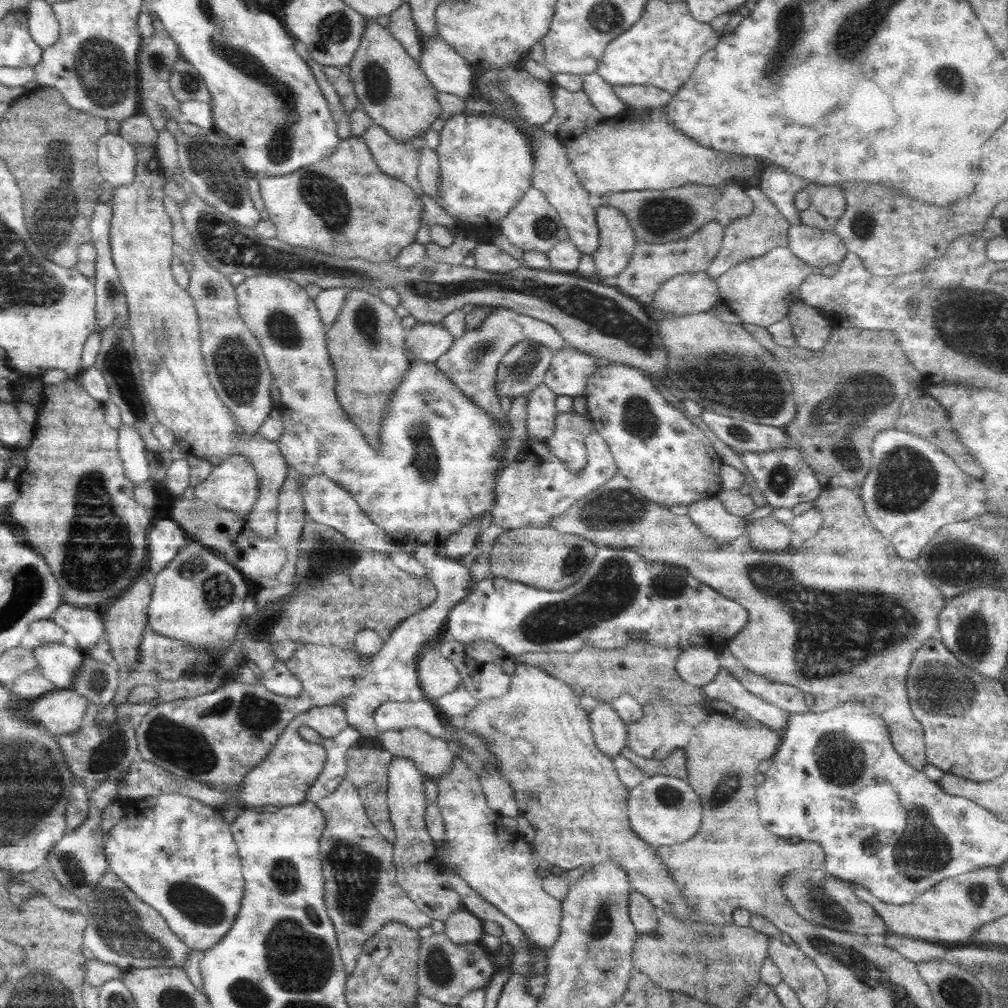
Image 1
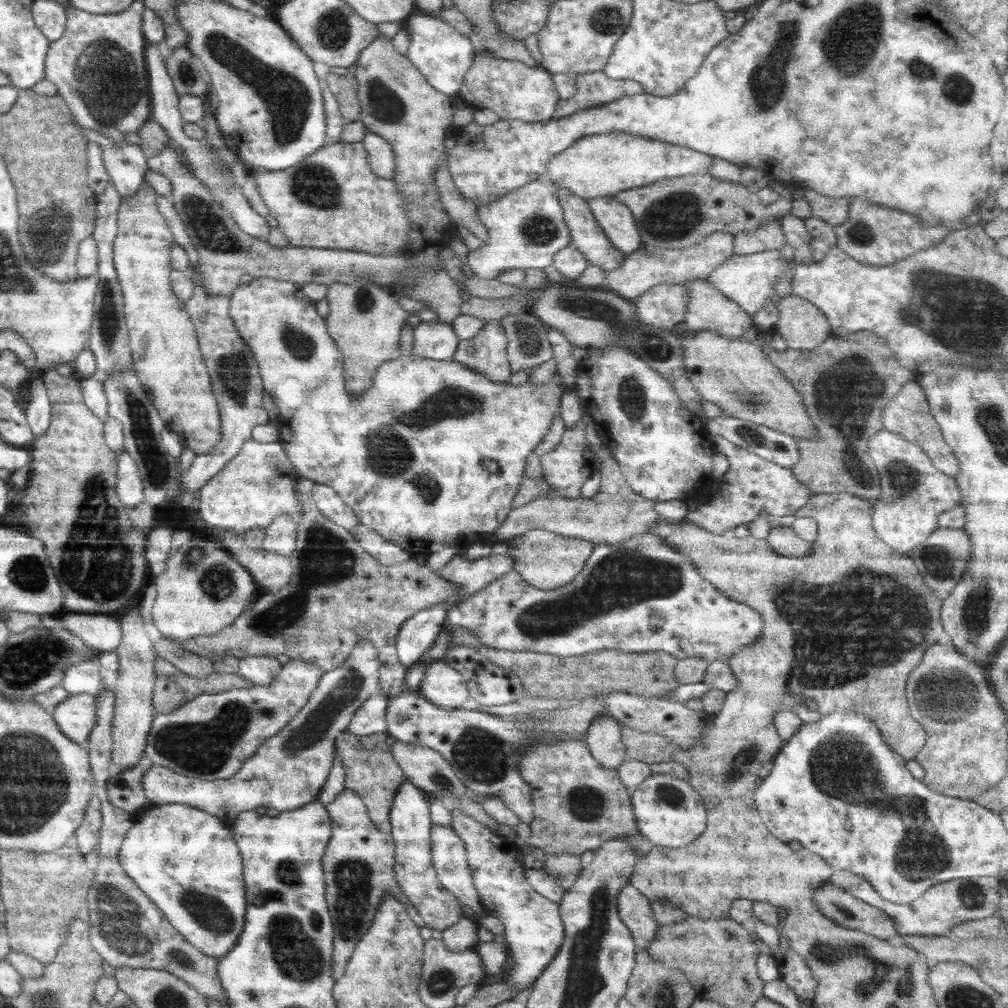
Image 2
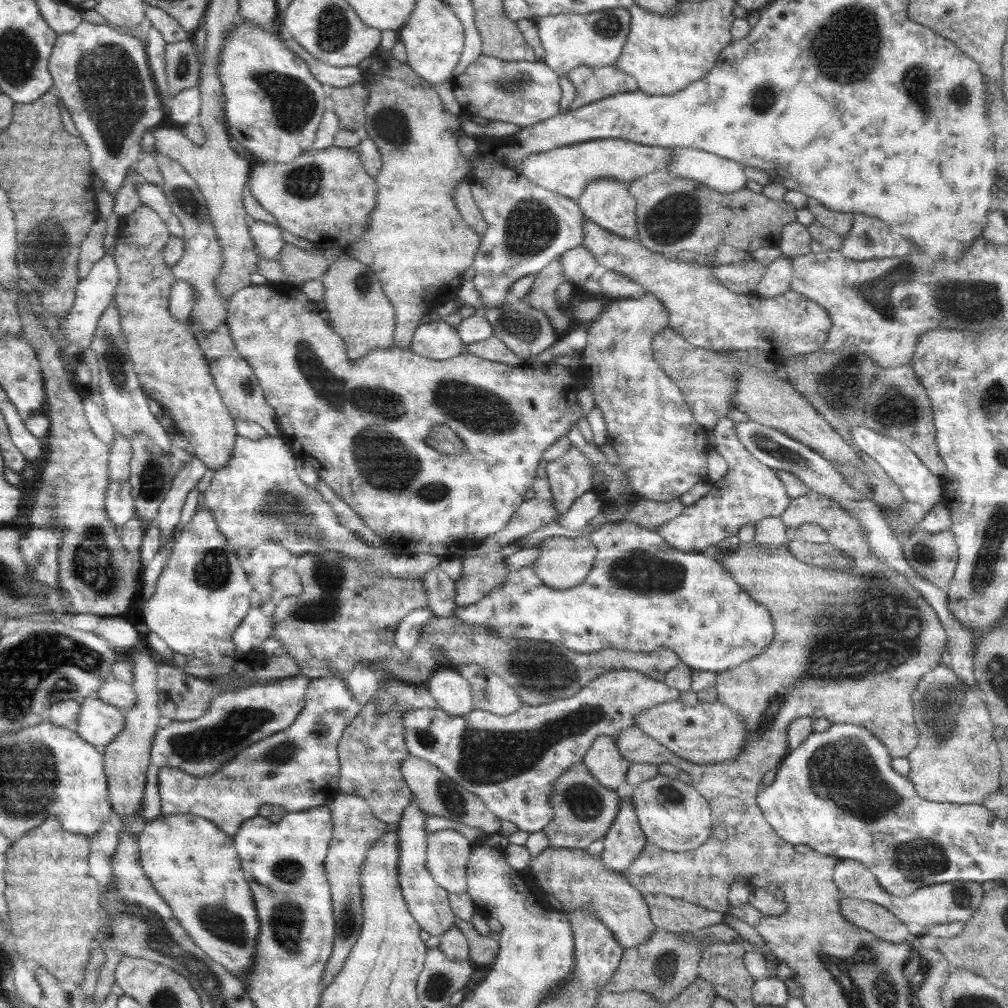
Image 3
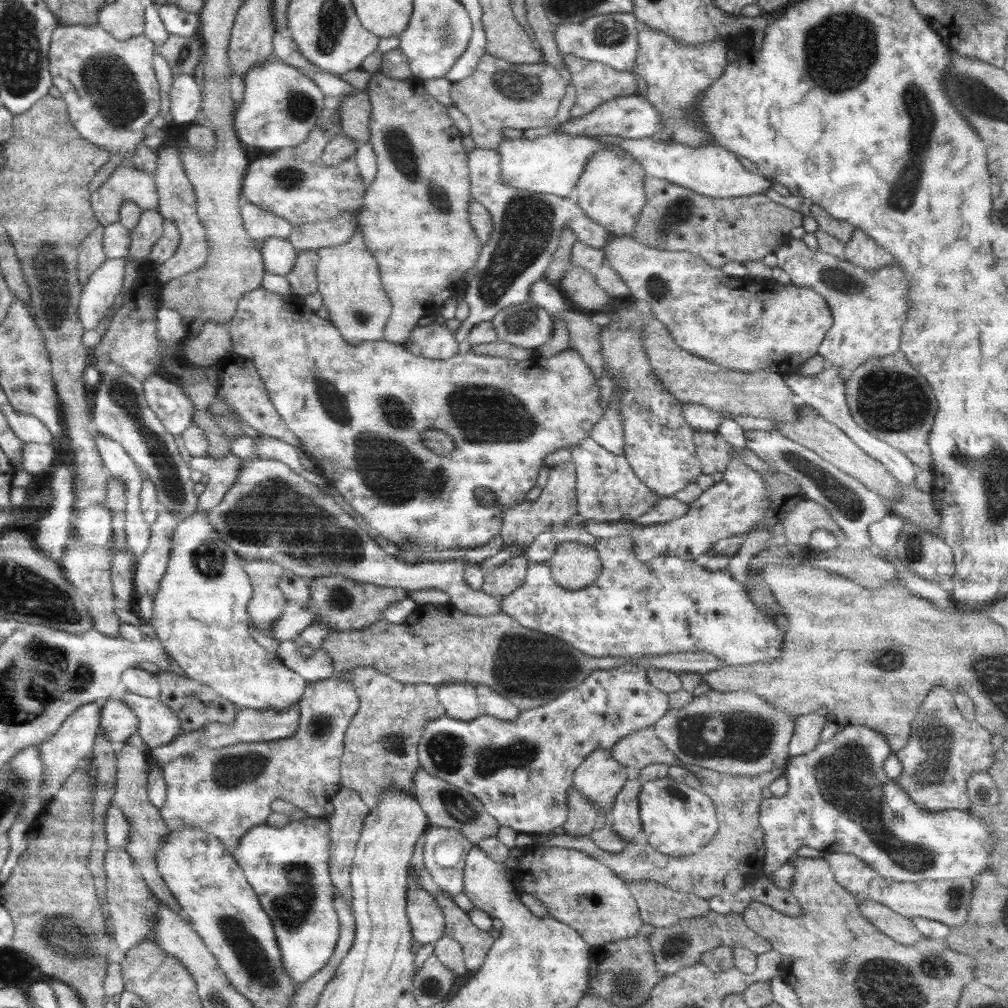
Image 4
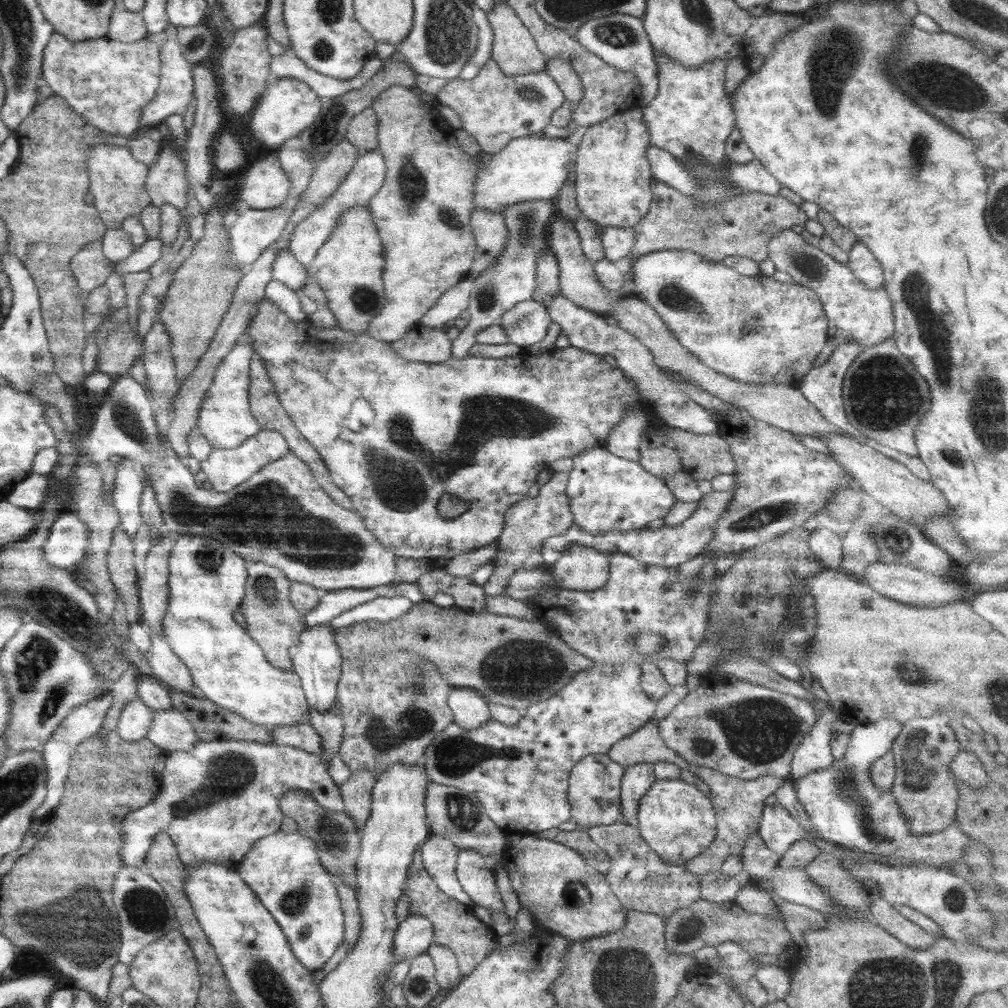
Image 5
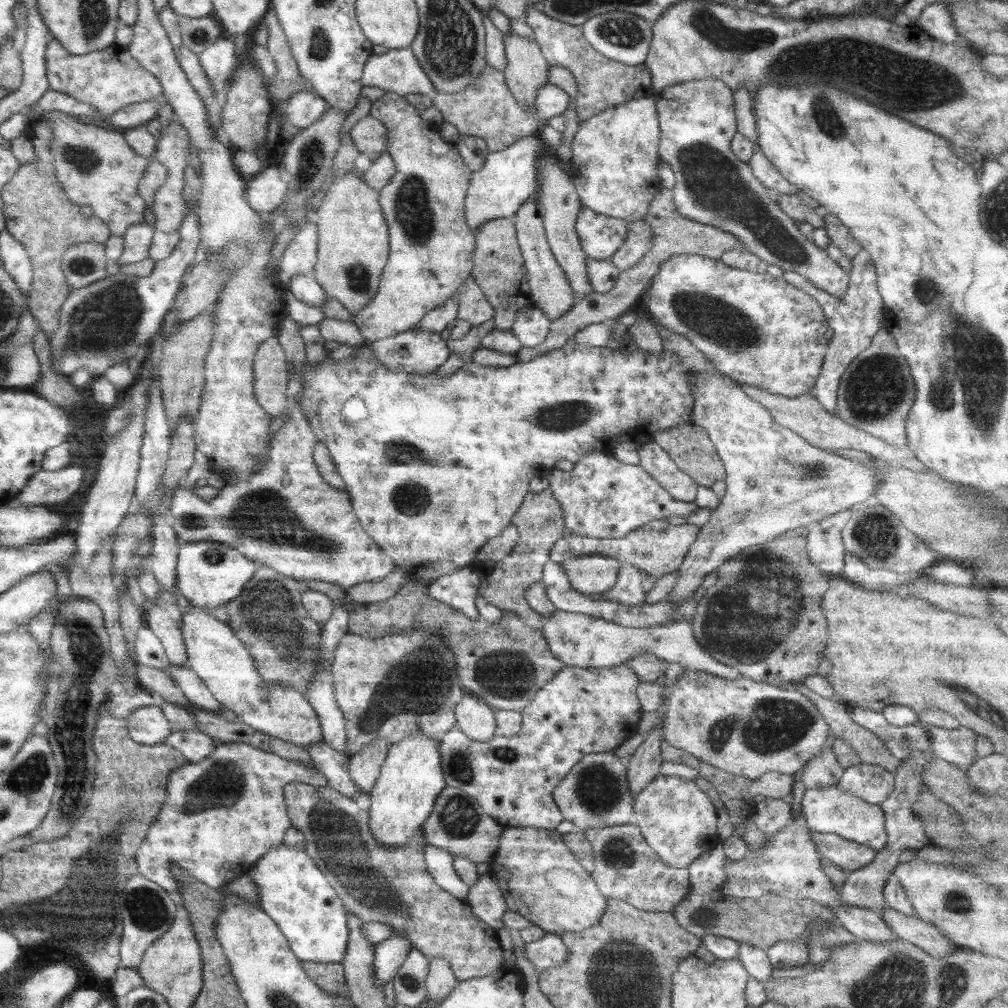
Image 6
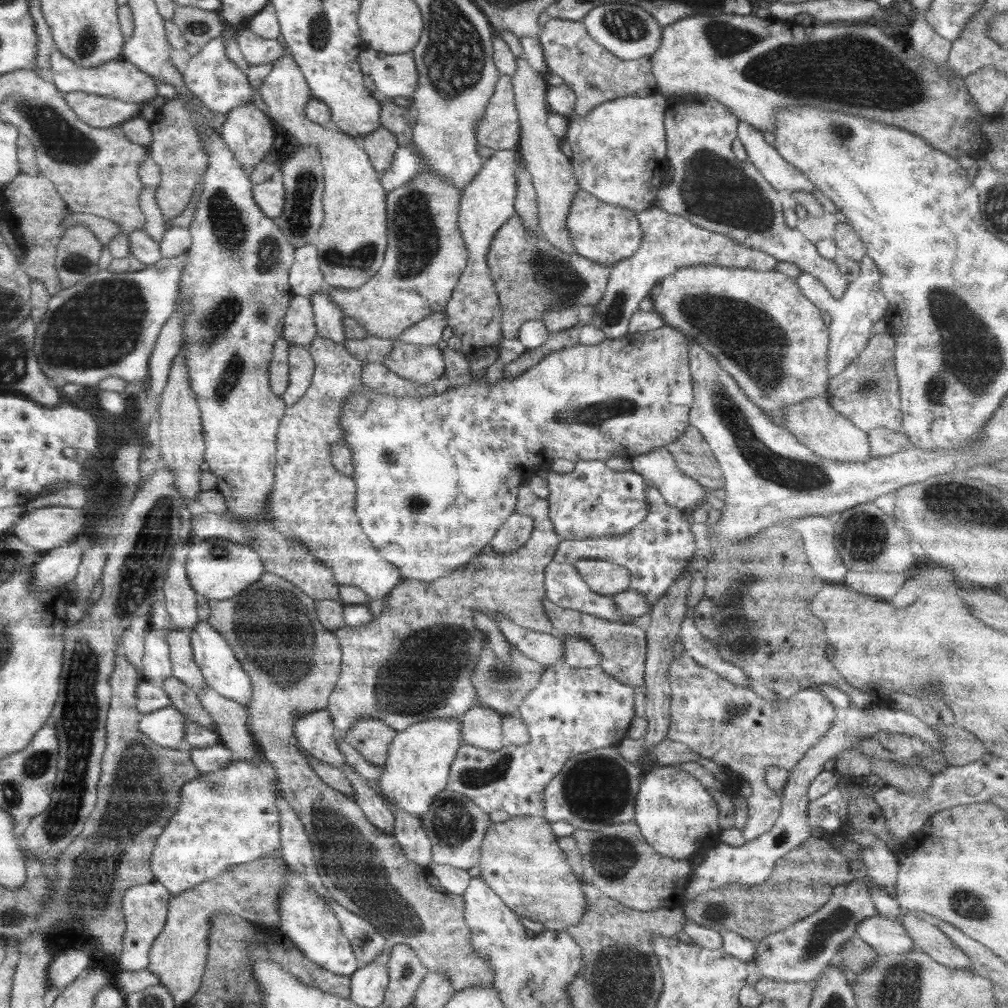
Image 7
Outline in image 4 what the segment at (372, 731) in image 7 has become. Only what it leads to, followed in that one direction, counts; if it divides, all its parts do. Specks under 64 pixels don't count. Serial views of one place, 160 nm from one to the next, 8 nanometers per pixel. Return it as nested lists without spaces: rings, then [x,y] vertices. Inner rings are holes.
[[[341,786],[338,792],[334,795],[333,804],[335,812],[332,813],[328,822],[330,825],[329,837],[331,840],[331,847],[329,850],[329,871],[332,884],[335,886],[343,899],[349,904],[353,901],[352,887],[351,887],[351,866],[357,847],[357,842],[363,829],[366,816],[368,816],[370,809],[368,805],[362,801],[359,792],[352,788]]]

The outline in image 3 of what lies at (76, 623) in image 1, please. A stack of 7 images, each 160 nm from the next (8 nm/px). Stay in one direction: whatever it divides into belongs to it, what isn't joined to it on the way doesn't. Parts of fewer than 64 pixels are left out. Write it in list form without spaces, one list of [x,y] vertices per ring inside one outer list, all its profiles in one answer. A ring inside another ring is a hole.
[[[99,617],[98,626],[92,632],[118,650],[127,650],[140,641],[135,624],[122,617]]]

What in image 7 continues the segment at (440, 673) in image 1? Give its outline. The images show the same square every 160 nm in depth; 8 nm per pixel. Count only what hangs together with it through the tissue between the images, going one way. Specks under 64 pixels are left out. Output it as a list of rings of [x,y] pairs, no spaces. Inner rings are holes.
[[[478,704],[457,719],[461,724],[461,738],[464,743],[492,752],[507,745],[502,730],[502,713]]]

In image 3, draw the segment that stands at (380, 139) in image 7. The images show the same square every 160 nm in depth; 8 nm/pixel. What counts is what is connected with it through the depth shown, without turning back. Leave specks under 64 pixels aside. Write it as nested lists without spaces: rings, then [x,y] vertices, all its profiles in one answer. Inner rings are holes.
[[[354,84],[348,88],[326,87],[326,93],[334,101],[334,114],[342,128],[362,133],[366,118],[368,90],[365,86]]]

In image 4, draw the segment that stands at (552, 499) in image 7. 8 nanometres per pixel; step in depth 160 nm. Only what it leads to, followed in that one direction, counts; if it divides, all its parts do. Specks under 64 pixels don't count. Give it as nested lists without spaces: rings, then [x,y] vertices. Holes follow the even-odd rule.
[[[590,437],[570,448],[570,452],[576,471],[577,512],[583,516],[584,526],[589,520],[598,523],[634,521],[662,498],[641,482],[624,455],[612,454]]]

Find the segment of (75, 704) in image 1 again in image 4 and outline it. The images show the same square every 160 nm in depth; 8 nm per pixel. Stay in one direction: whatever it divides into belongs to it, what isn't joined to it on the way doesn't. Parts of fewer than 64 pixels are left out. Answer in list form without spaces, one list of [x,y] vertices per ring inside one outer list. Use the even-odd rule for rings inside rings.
[[[114,699],[102,702],[99,734],[112,742],[125,743],[138,729],[138,717],[128,704]]]

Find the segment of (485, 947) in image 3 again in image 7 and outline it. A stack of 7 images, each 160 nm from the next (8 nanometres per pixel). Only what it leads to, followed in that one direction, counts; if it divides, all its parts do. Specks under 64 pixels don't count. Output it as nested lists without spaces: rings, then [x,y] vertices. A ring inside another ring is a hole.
[[[264,572],[258,582],[252,583],[246,590],[243,591],[237,598],[223,599],[206,599],[208,606],[210,607],[210,617],[205,621],[210,627],[216,629],[224,640],[230,645],[230,648],[236,655],[236,660],[240,662],[241,668],[249,675],[251,685],[253,688],[251,701],[247,712],[249,713],[249,724],[252,730],[253,737],[257,744],[258,749],[262,752],[262,755],[266,757],[273,765],[277,774],[277,784],[281,788],[281,794],[286,798],[286,801],[290,803],[290,807],[294,809],[294,812],[298,815],[298,818],[304,825],[306,834],[310,839],[316,868],[318,868],[318,876],[321,878],[323,885],[328,889],[331,897],[344,908],[347,908],[350,912],[356,913],[356,916],[364,917],[372,926],[380,932],[385,938],[385,943],[388,948],[395,944],[408,945],[421,960],[424,966],[427,966],[428,970],[436,971],[447,976],[452,983],[452,986],[456,991],[462,990],[468,987],[492,987],[493,986],[493,970],[486,959],[483,959],[471,945],[470,929],[466,924],[464,918],[465,900],[460,896],[454,896],[454,894],[446,892],[444,888],[440,886],[438,879],[432,876],[432,873],[427,867],[419,867],[418,864],[409,861],[406,855],[401,849],[400,843],[396,840],[394,834],[389,835],[385,832],[379,831],[367,818],[366,815],[360,810],[355,800],[350,800],[349,796],[346,796],[342,792],[338,792],[335,788],[328,786],[313,770],[311,764],[305,759],[303,750],[299,747],[297,739],[294,736],[294,721],[302,714],[312,712],[315,710],[326,709],[329,703],[329,696],[332,689],[335,687],[336,681],[339,679],[341,674],[342,666],[342,651],[340,650],[340,643],[338,637],[334,631],[328,630],[318,619],[315,611],[316,602],[308,597],[304,592],[301,592],[294,584],[283,579],[281,576],[276,576],[272,572]]]

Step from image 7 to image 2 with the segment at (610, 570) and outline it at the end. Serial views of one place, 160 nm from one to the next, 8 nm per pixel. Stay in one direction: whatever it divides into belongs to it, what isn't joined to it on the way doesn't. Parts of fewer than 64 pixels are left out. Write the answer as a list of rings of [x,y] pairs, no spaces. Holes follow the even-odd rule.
[[[540,528],[503,543],[508,547],[506,555],[514,560],[514,571],[518,572],[528,585],[544,591],[558,589],[572,582],[584,569],[595,547],[586,540],[567,538]]]

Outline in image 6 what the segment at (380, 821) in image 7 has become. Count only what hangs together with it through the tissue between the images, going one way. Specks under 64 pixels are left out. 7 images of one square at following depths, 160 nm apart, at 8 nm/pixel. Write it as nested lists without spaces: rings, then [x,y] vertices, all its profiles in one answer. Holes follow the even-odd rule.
[[[326,741],[307,746],[305,749],[317,770],[327,780],[328,787],[355,801],[366,793],[361,792],[351,779],[348,772],[350,758],[346,754],[334,750]]]

